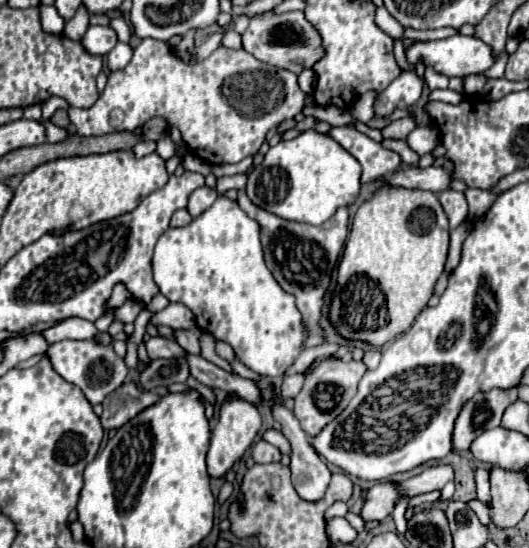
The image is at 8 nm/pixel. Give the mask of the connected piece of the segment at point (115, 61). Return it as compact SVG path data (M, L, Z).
M118 42L110 52L108 52L108 68L110 70L122 70L132 58L132 46L126 42Z

